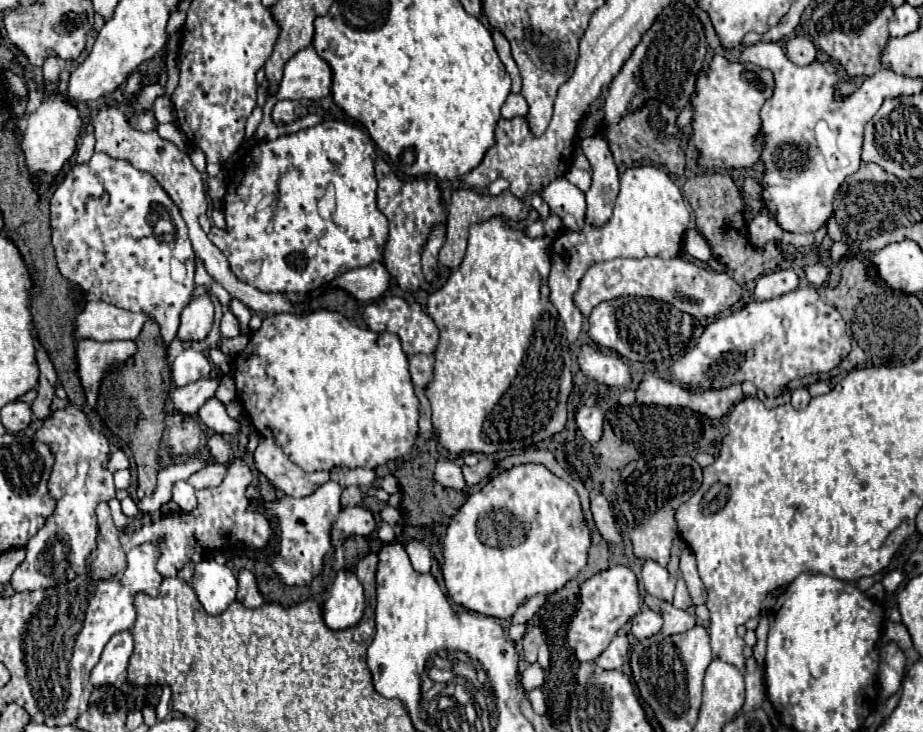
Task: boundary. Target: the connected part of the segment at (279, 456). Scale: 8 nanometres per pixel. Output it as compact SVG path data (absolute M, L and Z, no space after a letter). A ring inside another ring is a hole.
M260 438L254 450L254 464L278 490L294 498L308 496L330 480L328 472L304 472L292 464L280 446L276 446L274 438Z

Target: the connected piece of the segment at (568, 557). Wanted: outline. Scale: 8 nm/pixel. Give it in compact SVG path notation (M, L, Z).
M542 464L512 466L510 470L492 476L490 482L474 492L452 516L442 538L444 584L456 604L484 616L502 620L512 618L518 606L528 598L536 594L552 594L574 578L586 566L590 545L591 533L576 490Z

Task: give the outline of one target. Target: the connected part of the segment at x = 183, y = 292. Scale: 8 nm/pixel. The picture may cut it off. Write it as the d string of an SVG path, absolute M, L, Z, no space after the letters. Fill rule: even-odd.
M94 152L88 162L72 166L70 172L62 180L58 180L50 200L50 226L52 244L62 276L80 284L86 292L98 296L108 304L132 312L144 310L158 322L164 346L168 348L176 338L180 312L190 302L190 296L194 292L196 256L188 242L188 228L180 216L178 206L168 198L168 194L164 194L156 178L152 178L152 174L148 172L136 170L132 164L120 158L112 158L104 152ZM172 260L180 260L184 268L188 266L186 276L180 282L172 278Z

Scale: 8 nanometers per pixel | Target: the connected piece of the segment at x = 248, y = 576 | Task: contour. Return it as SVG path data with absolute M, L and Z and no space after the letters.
M250 570L238 572L238 602L246 608L260 608L264 604L264 596L258 592L256 578Z

